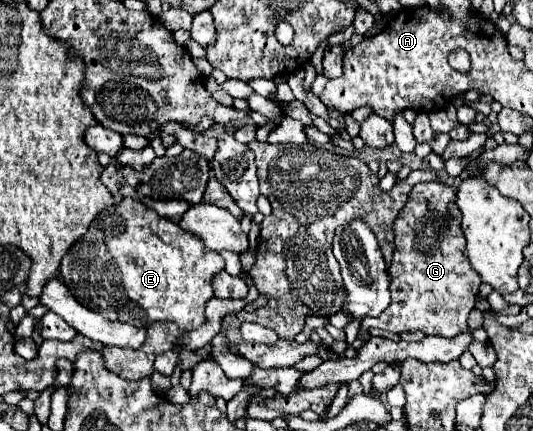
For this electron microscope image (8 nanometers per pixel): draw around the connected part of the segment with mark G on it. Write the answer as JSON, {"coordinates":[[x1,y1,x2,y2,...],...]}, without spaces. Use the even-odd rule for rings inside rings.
{"coordinates":[[431,181,417,183,405,207,395,219,395,253,389,267,391,273,391,305,379,317,364,317,361,330,383,329,389,333,423,331,425,335,455,337,469,331,467,315,475,307,479,295,479,275,465,257,465,237,461,231,461,213,455,205,457,187],[429,229,445,229,437,233,435,247,429,249]]}

